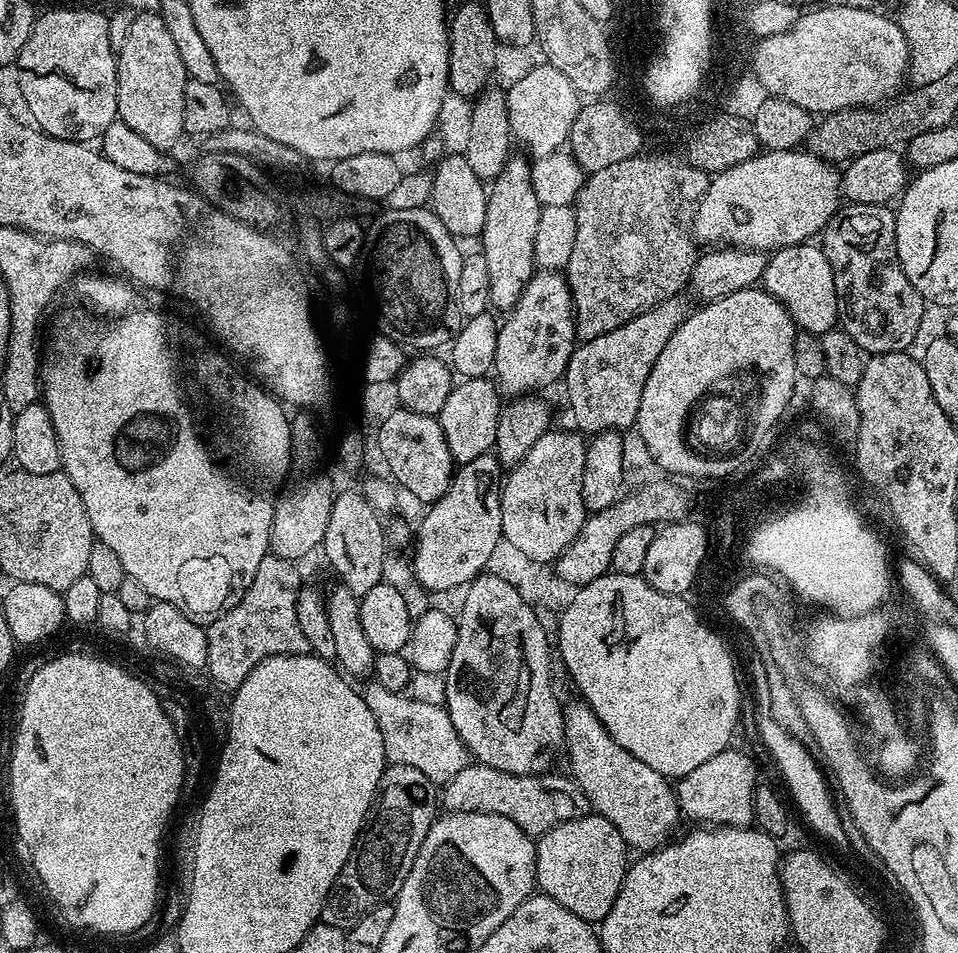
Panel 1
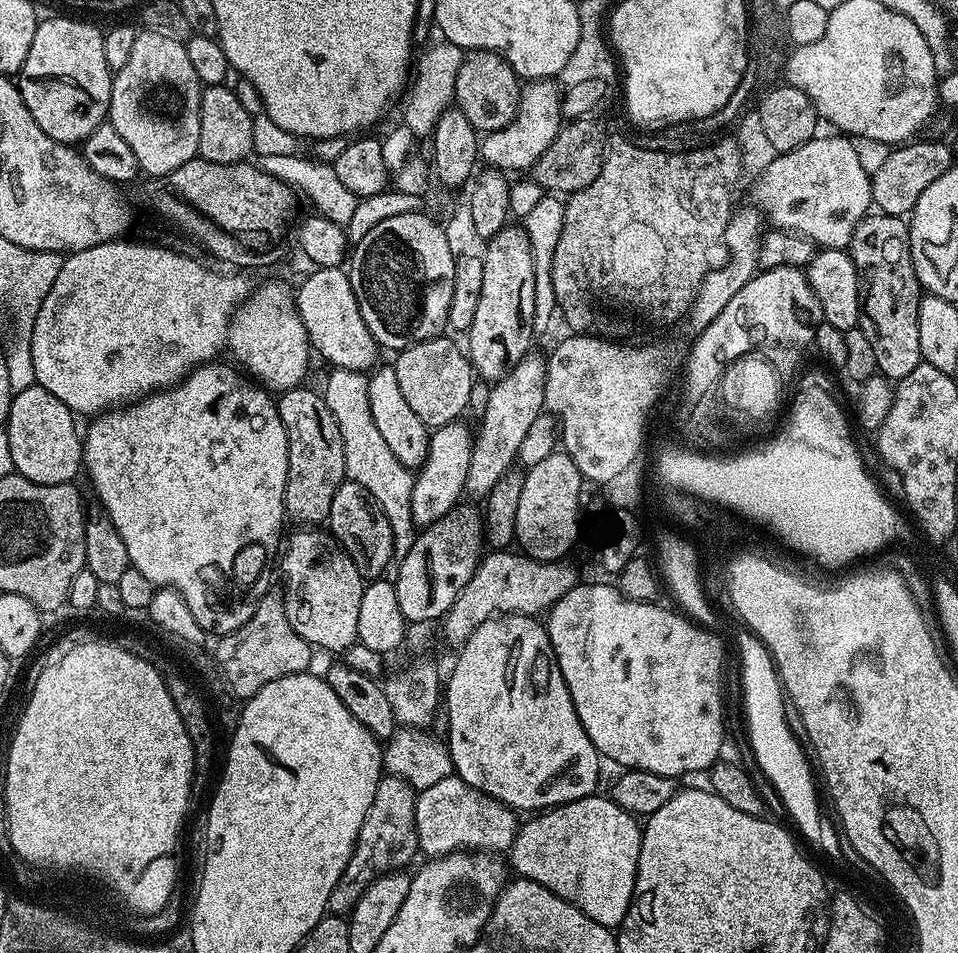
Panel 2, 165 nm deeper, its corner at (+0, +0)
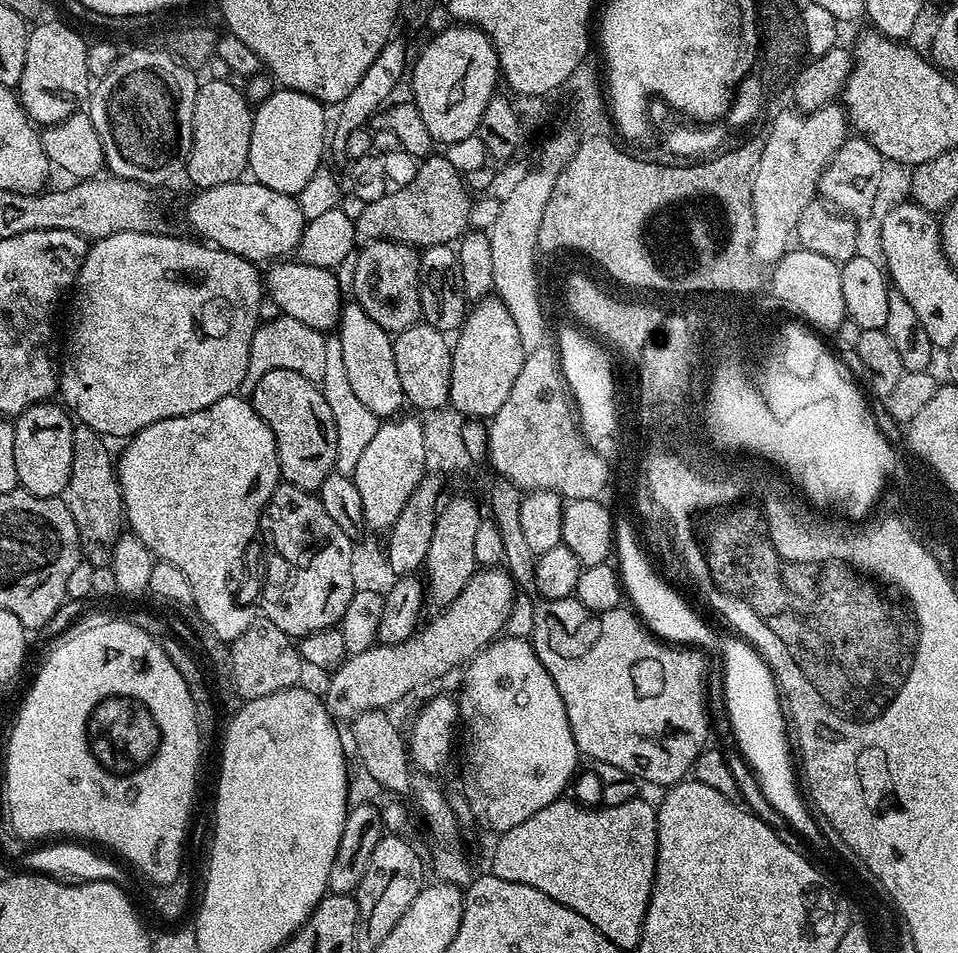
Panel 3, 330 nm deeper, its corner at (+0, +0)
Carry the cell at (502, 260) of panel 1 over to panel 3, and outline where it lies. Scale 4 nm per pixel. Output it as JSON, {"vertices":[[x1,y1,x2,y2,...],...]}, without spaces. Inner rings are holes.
{"vertices":[[489,294,483,300,475,301,465,315,464,324,454,336,449,405,465,418,495,416,498,410,502,410,502,402,506,402,506,397,514,387,514,378,518,378,518,370,522,370,525,355,526,349,522,346,522,338,518,338,518,326,514,326,514,318,510,318,510,310,506,310,500,297]]}

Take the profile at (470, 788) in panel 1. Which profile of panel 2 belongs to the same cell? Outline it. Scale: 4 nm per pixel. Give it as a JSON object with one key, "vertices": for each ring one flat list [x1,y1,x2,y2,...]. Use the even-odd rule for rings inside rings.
{"vertices":[[453,774,434,782,434,786,419,789,416,798,416,833,419,851,425,857,446,856,457,850,485,848,488,852,507,853,512,847,518,827,517,813,488,796,482,790,470,786]]}

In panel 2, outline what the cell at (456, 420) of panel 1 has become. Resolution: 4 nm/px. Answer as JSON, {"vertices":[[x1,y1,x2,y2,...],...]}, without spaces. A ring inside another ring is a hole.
{"vertices":[[453,422,435,429,428,437,428,453,424,464,415,473,413,493,410,501,410,513,417,529,438,522,457,507,460,496,465,495,466,474,470,470,470,454,474,436,468,433,464,422]]}

